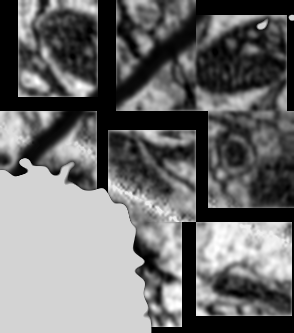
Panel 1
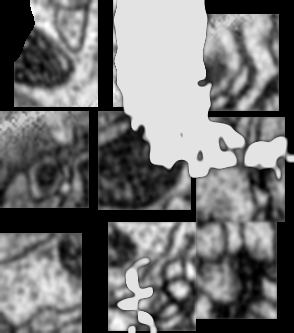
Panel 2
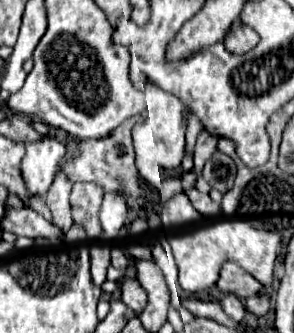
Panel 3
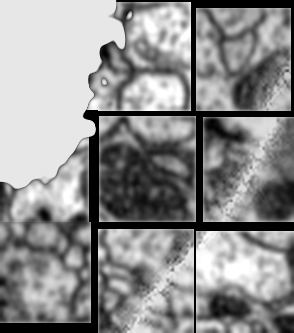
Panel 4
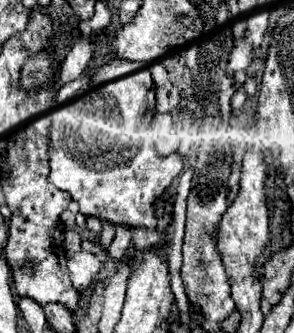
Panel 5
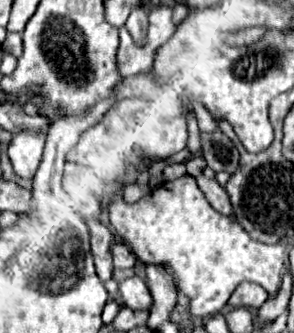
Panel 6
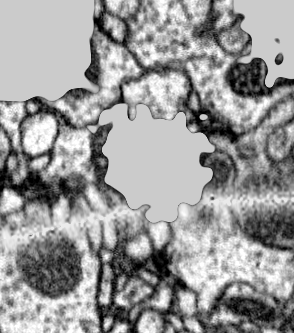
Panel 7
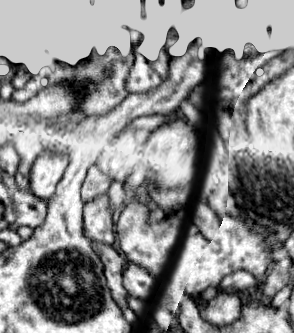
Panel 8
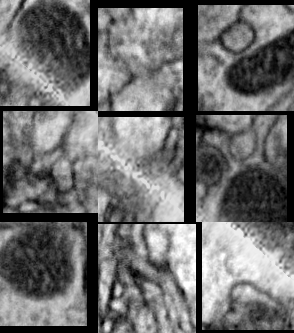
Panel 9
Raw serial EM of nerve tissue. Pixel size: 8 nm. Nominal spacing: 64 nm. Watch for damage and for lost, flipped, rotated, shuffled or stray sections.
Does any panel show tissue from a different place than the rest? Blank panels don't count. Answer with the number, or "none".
5

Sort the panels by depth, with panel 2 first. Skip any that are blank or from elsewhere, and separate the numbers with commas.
2, 4, 1, 7, 9, 3, 6, 8

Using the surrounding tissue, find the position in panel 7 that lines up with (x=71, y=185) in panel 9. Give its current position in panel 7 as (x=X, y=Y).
(x=58, y=193)

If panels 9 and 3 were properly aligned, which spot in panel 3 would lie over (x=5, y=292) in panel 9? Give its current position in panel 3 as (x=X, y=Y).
(x=12, y=291)

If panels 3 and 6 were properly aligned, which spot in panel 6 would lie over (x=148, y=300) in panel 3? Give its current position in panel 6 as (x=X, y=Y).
(x=155, y=307)

